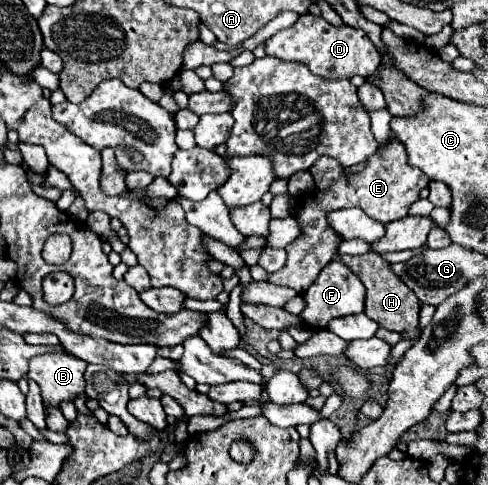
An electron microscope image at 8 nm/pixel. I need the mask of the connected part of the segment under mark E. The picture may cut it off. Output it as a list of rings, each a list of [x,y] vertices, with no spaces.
[[[392,137],[392,141],[386,147],[378,149],[376,155],[368,159],[368,167],[362,173],[346,177],[342,175],[344,169],[334,159],[318,159],[312,165],[310,173],[314,175],[316,191],[312,195],[302,197],[302,211],[296,215],[304,231],[296,241],[292,241],[292,245],[286,247],[288,253],[286,265],[280,271],[268,275],[270,283],[292,287],[298,293],[304,293],[314,283],[322,267],[326,267],[328,261],[332,261],[332,257],[336,255],[340,237],[326,223],[328,211],[344,207],[360,207],[364,213],[378,213],[378,221],[386,225],[390,221],[406,217],[410,205],[416,199],[420,199],[420,191],[430,183],[430,179],[420,169],[408,165],[406,149],[396,137]]]

